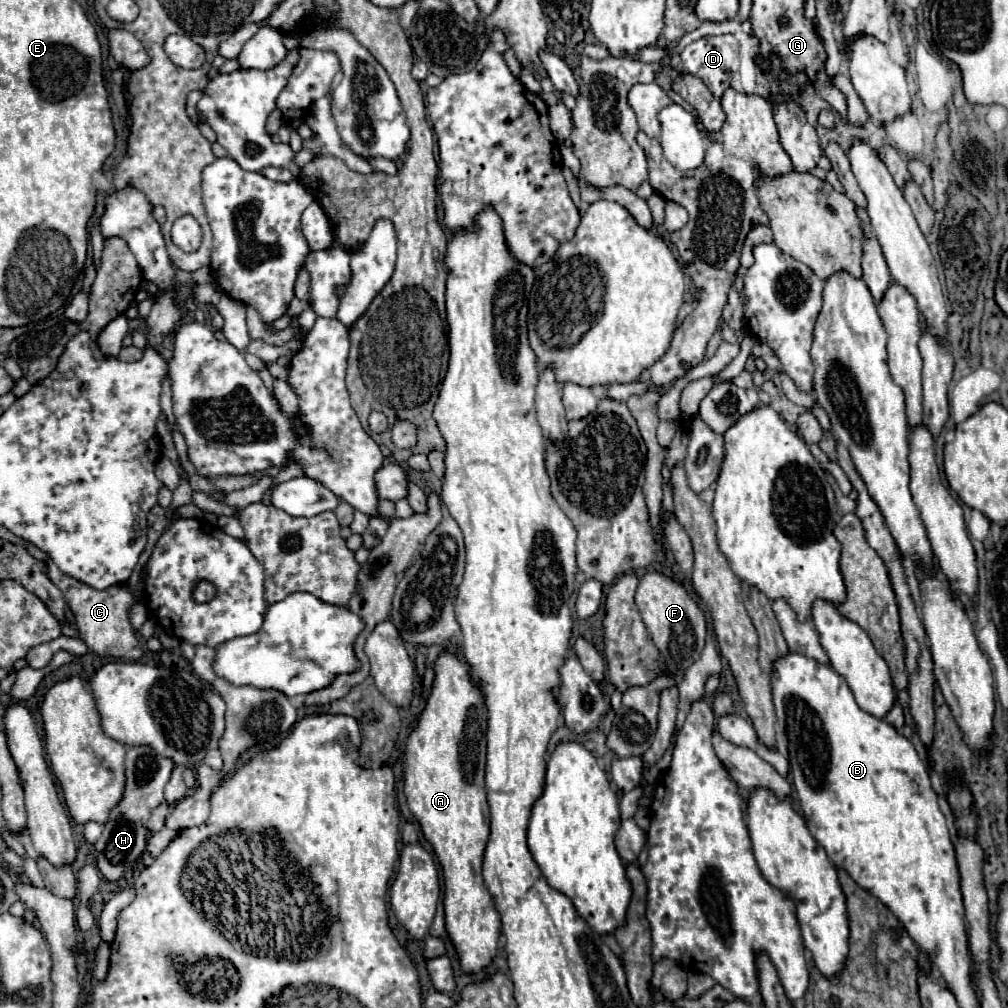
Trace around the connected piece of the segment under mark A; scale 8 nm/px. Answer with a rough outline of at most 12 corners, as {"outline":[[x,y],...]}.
{"outline":[[453,647],[405,741],[465,973],[493,961],[487,709]]}

